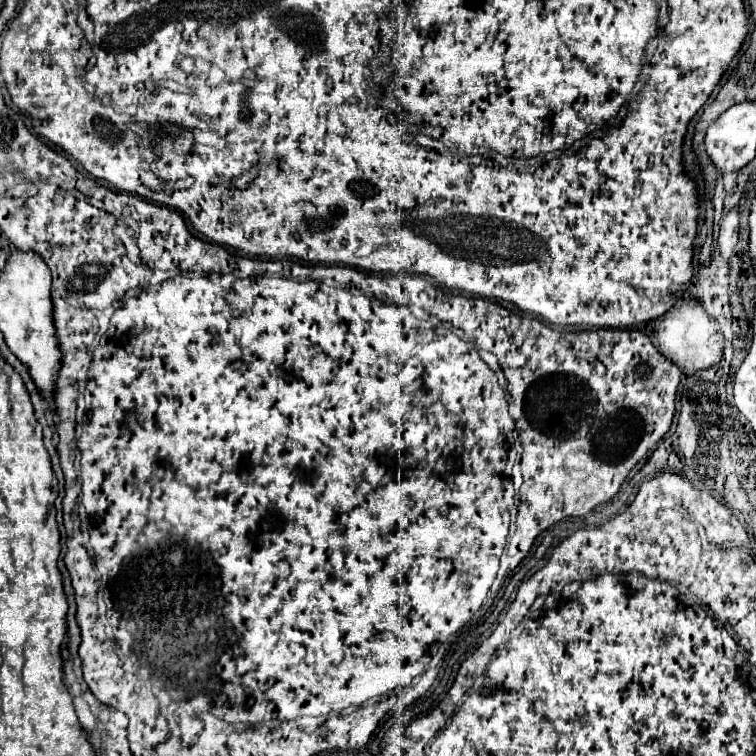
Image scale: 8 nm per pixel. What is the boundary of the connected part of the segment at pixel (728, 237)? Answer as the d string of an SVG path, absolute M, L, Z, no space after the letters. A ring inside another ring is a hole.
M730 210L722 224L720 224L720 236L718 236L718 250L724 260L730 260L734 254L734 246L738 240L738 210Z

